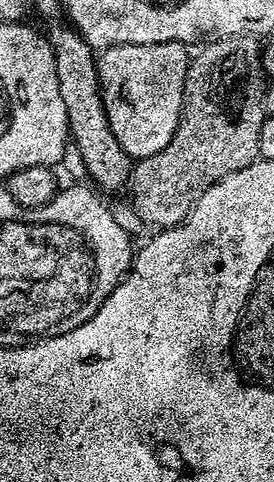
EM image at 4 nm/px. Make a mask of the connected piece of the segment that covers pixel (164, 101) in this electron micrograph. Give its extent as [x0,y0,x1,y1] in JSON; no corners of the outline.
[111,42,187,142]

